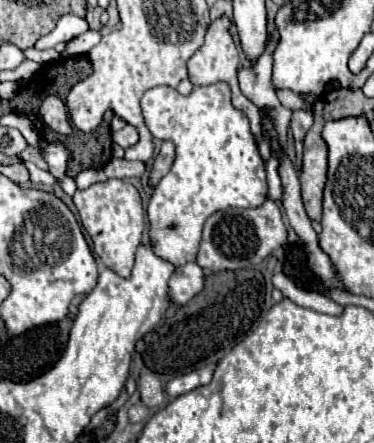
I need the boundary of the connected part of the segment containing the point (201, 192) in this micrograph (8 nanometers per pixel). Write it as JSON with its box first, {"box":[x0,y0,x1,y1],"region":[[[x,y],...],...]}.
{"box":[142,82,266,266],"region":[[[226,82],[194,86],[188,96],[182,96],[170,86],[152,88],[142,96],[142,114],[150,134],[158,140],[170,140],[176,146],[174,164],[154,188],[146,209],[150,222],[150,246],[156,256],[174,266],[182,266],[196,258],[202,226],[210,214],[226,208],[256,208],[266,200],[266,162],[258,152],[246,114],[232,106],[230,96],[232,90]]]}

